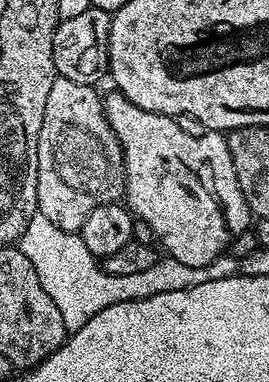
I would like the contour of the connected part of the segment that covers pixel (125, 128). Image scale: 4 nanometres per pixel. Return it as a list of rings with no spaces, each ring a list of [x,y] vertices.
[[[115,91],[109,93],[109,97],[105,96],[103,98],[104,114],[114,131],[114,135],[118,139],[118,143],[122,147],[122,155],[124,156],[123,200],[126,202],[127,208],[151,228],[159,248],[161,250],[164,248],[163,252],[167,256],[173,257],[178,263],[186,263],[186,267],[204,267],[206,263],[210,263],[214,259],[221,257],[236,236],[242,235],[243,232],[250,229],[250,221],[248,223],[248,220],[250,220],[248,204],[238,187],[238,175],[234,175],[234,163],[230,159],[230,147],[228,146],[227,136],[220,131],[200,131],[200,134],[187,133],[180,126],[183,124],[177,118],[158,115],[154,111],[142,111],[142,107],[134,107],[134,103],[127,101],[121,93]]]

